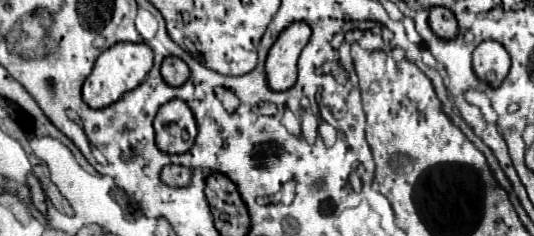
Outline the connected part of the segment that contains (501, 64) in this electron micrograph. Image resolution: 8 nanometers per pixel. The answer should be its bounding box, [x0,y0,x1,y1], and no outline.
[474,40,510,88]

